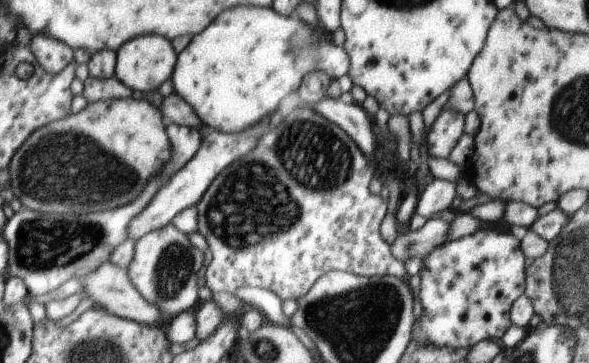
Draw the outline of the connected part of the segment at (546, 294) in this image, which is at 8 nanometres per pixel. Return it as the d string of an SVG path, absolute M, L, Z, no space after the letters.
M558 239L549 241L547 253L529 262L524 275L525 297L531 301L534 313L539 315L547 326L557 325L555 317L559 315L557 313L559 305L551 291L551 263L553 263L553 251Z

